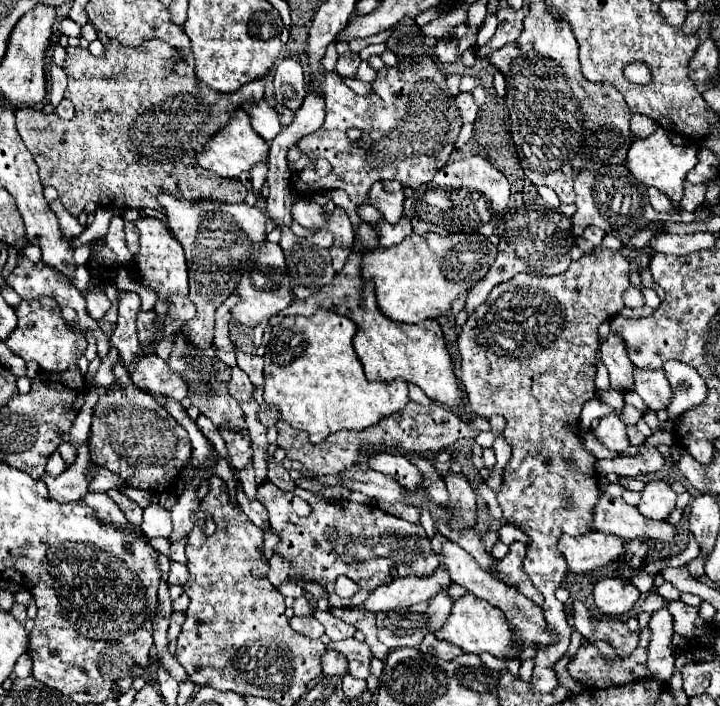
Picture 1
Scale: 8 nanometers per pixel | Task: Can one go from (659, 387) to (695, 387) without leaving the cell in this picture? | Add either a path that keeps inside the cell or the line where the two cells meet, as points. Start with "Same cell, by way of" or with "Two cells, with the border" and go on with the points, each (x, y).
Two cells, with the border (662, 368), (673, 391), (673, 398), (666, 410)

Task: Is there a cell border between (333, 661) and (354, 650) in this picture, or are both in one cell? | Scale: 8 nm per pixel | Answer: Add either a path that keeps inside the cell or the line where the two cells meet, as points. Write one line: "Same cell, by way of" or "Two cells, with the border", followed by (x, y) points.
Two cells, with the border (327, 648), (334, 648), (336, 651), (339, 651), (340, 653), (343, 653), (346, 656), (348, 662), (348, 674)

